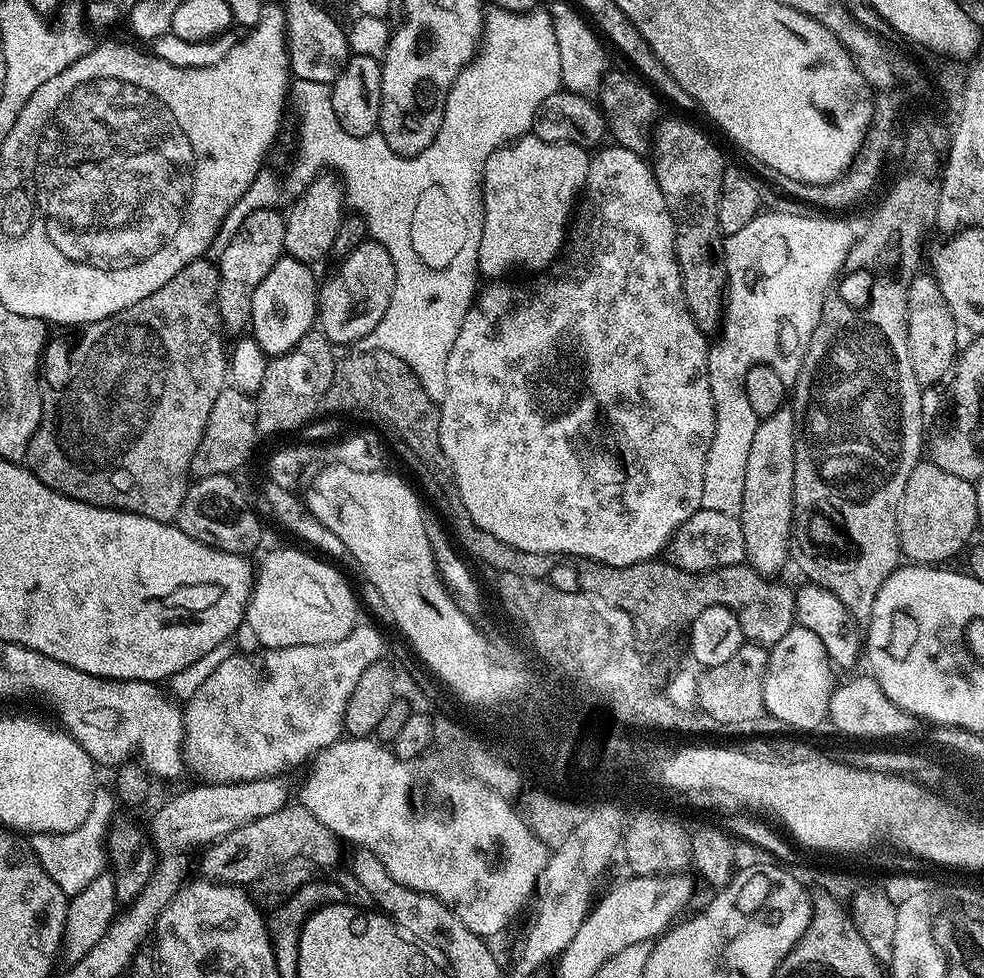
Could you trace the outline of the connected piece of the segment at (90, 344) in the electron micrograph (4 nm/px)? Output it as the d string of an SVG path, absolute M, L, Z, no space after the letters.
M201 258L190 262L186 266L182 266L182 270L178 270L178 274L174 274L174 278L170 278L170 282L166 282L166 286L162 286L162 290L154 290L154 294L150 294L150 298L142 298L142 302L134 302L134 306L130 306L126 310L122 310L118 314L110 314L106 318L102 318L98 322L90 322L89 324L79 325L75 330L68 330L65 336L49 339L44 346L44 353L40 355L40 370L38 379L40 381L40 401L42 402L42 416L38 422L38 430L34 430L34 434L28 443L28 454L26 457L26 467L28 471L34 473L39 480L50 490L54 490L58 494L62 494L66 498L74 498L78 502L86 502L90 506L98 506L99 508L114 508L117 512L133 512L142 518L150 518L157 520L163 524L175 521L180 515L180 507L184 505L184 499L190 487L190 473L192 470L192 459L194 452L198 450L198 444L202 442L202 434L206 430L206 424L210 418L210 410L214 410L214 402L218 398L218 394L226 386L228 380L228 362L230 359L229 349L224 348L224 339L226 333L224 330L224 320L220 317L218 308L218 286L220 285L220 269L215 263L212 264L208 258Z

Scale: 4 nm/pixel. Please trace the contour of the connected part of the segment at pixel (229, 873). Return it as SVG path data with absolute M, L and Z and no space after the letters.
M299 802L289 803L287 808L278 810L274 814L269 814L266 818L258 818L258 822L250 822L238 830L223 836L207 849L208 852L200 860L201 877L221 884L234 884L237 886L249 886L255 880L263 878L267 872L272 872L275 868L280 868L283 864L288 864L291 860L309 860L312 864L317 864L320 868L332 868L340 860L340 847L342 841L340 837L329 830L310 810L306 810Z

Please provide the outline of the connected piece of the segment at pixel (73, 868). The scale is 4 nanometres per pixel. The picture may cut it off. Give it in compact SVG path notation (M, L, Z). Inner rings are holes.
M94 791L94 802L90 806L90 814L78 830L70 830L66 834L46 834L41 832L31 837L30 843L32 852L40 860L40 865L58 882L58 886L68 895L74 897L94 878L98 878L104 871L106 865L106 841L108 839L108 830L114 823L112 811L118 808L118 801L111 791Z

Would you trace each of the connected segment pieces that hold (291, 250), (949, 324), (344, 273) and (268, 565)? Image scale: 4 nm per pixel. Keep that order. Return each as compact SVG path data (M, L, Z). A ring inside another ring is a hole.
M321 174L311 180L304 191L295 197L292 209L284 216L286 238L284 250L287 255L293 256L298 262L309 266L316 266L319 260L329 259L332 256L334 238L338 238L338 226L346 215L344 203L346 197L344 186L339 175Z
M917 274L908 281L906 310L908 311L909 354L914 374L921 385L936 384L944 375L947 377L953 371L958 359L958 344L956 348L958 325L956 319L950 314L950 306L946 306L946 298L942 298L942 290L938 290L935 276Z
M371 238L365 239L363 244L350 250L350 254L337 264L340 265L337 266L336 273L325 284L323 281L318 288L318 328L334 346L341 346L340 344L355 346L359 340L366 338L366 334L374 330L374 326L378 326L378 322L382 322L386 306L390 306L390 298L394 294L396 271L386 246Z
M280 548L270 553L255 569L252 596L248 600L246 613L246 628L256 635L257 642L264 644L265 649L338 642L346 638L346 634L350 634L350 630L358 623L356 596L351 586L344 581L343 574L331 568L332 564L327 559L308 552L299 552L296 548Z

